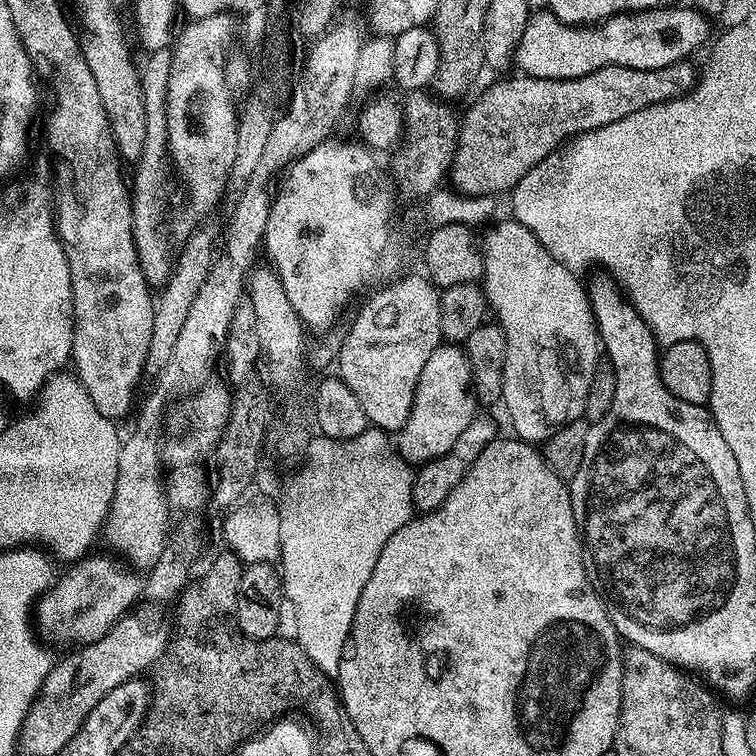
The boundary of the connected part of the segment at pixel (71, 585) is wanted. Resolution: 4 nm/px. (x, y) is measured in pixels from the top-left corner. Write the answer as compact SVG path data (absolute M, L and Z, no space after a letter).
M89 554L84 559L75 561L74 566L69 567L72 569L61 580L59 577L36 601L34 624L41 641L72 644L68 646L93 644L101 640L123 616L128 615L137 603L135 600L141 599L142 580L131 567L112 560Z

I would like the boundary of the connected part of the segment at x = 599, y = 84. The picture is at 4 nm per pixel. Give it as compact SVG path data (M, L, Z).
M680 60L676 64L670 66L662 66L658 70L634 70L630 66L606 66L594 70L590 74L586 74L582 78L570 78L569 80L547 80L546 78L538 78L537 76L526 76L523 74L516 74L513 80L500 80L497 84L492 84L472 105L468 108L468 113L462 116L460 120L460 136L456 140L456 153L452 159L452 166L450 169L450 184L457 193L462 196L488 196L495 197L496 192L504 192L504 194L511 193L512 189L522 178L526 178L526 174L530 174L532 168L536 168L546 159L546 157L553 155L561 147L560 143L571 141L573 138L585 133L592 132L595 128L601 128L607 124L618 122L622 118L626 118L630 114L634 114L638 110L646 110L655 104L661 104L666 100L672 100L675 96L683 95L685 92L691 91L698 80L697 65L692 65L688 60Z

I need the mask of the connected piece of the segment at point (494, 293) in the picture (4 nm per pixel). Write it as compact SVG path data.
M514 218L507 219L498 221L484 240L482 236L482 287L495 323L506 334L502 408L508 411L516 431L513 433L519 439L543 442L564 424L584 416L586 394L590 394L590 382L602 360L602 345L588 293L585 285L580 285L581 277L555 260L529 228Z

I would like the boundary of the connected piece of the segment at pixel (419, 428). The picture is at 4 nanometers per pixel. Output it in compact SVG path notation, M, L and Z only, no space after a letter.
M441 342L434 354L430 354L426 366L422 366L422 374L418 374L410 418L406 418L406 422L394 436L396 451L406 463L413 466L437 460L452 449L462 430L466 430L466 426L477 419L476 408L478 409L478 401L472 390L470 362L463 347Z

